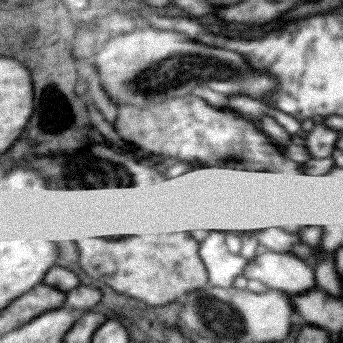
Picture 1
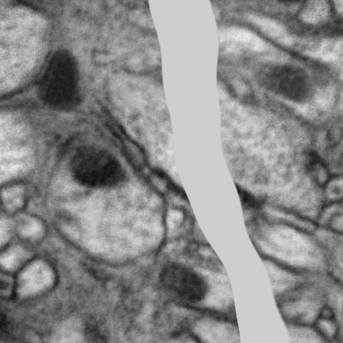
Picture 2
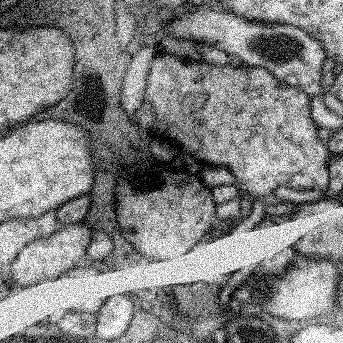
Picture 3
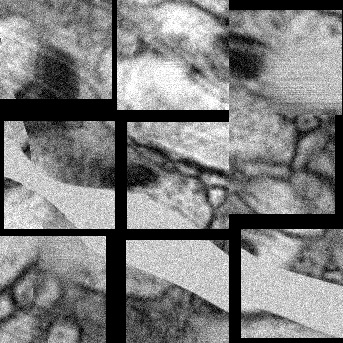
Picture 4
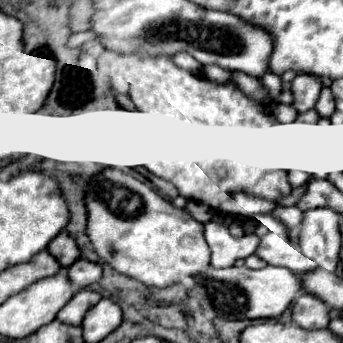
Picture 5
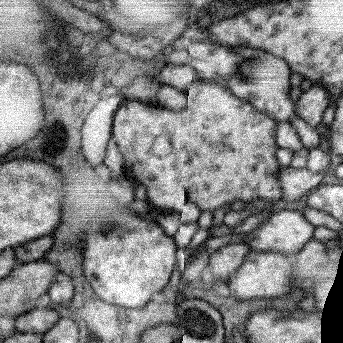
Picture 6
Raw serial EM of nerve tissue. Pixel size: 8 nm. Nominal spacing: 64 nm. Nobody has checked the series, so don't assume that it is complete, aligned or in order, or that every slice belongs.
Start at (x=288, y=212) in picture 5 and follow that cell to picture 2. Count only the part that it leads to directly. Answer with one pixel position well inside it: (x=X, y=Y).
(x=327, y=239)

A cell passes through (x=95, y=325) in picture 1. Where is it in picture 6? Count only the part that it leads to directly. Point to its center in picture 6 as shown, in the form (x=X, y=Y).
(x=37, y=321)

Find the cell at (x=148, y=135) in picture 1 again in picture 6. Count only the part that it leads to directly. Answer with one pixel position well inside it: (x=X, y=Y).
(x=215, y=149)

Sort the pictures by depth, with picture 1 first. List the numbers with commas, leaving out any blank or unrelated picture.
1, 5, 2, 4, 3, 6

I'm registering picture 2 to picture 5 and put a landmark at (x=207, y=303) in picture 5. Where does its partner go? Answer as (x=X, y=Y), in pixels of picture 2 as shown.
(x=152, y=283)

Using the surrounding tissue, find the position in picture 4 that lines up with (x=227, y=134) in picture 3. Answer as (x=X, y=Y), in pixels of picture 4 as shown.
(x=215, y=143)

